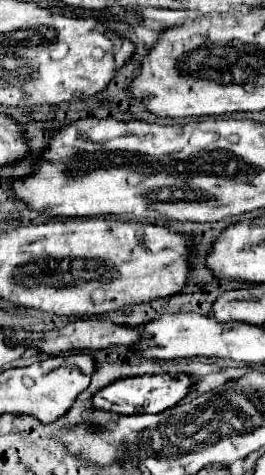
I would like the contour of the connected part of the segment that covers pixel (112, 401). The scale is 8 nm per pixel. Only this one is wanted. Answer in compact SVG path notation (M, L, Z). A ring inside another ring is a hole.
M145 374L145 376L131 376L117 380L93 396L95 410L107 410L117 414L157 414L167 408L173 408L181 402L191 390L195 380L187 374Z

